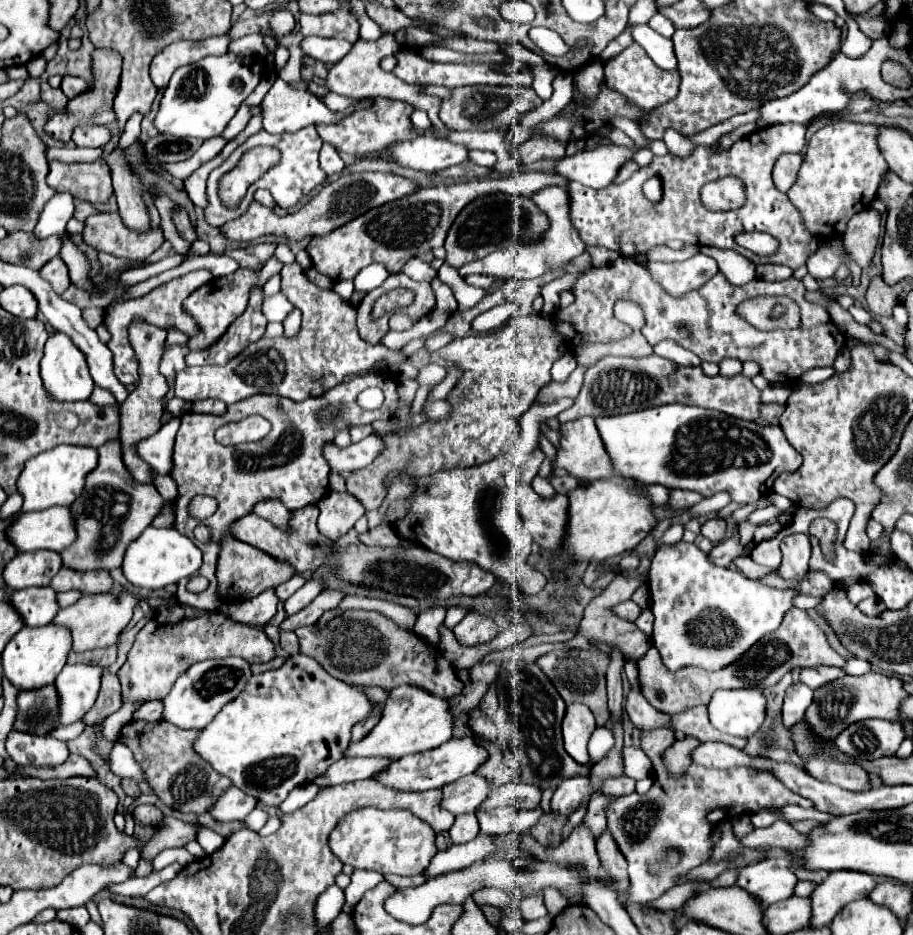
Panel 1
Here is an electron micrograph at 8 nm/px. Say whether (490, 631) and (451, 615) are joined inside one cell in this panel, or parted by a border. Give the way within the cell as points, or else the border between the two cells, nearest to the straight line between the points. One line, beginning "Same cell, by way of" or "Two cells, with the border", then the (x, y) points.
Two cells, with the border (453, 631), (454, 628), (464, 619), (464, 616), (466, 616), (466, 614), (469, 614), (470, 612)

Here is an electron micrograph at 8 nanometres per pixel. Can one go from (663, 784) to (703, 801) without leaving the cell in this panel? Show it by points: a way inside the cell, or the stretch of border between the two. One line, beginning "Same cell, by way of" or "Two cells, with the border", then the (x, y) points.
Same cell, by way of (682, 799)

